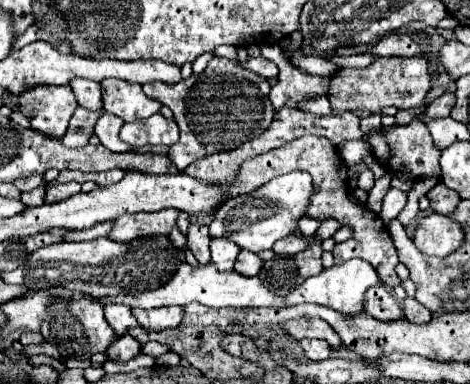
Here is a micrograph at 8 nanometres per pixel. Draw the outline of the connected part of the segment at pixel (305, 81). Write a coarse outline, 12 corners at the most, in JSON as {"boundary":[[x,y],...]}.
{"boundary":[[279,44],[261,52],[279,68],[271,88],[273,108],[297,108],[327,96],[331,76],[293,66]]}

